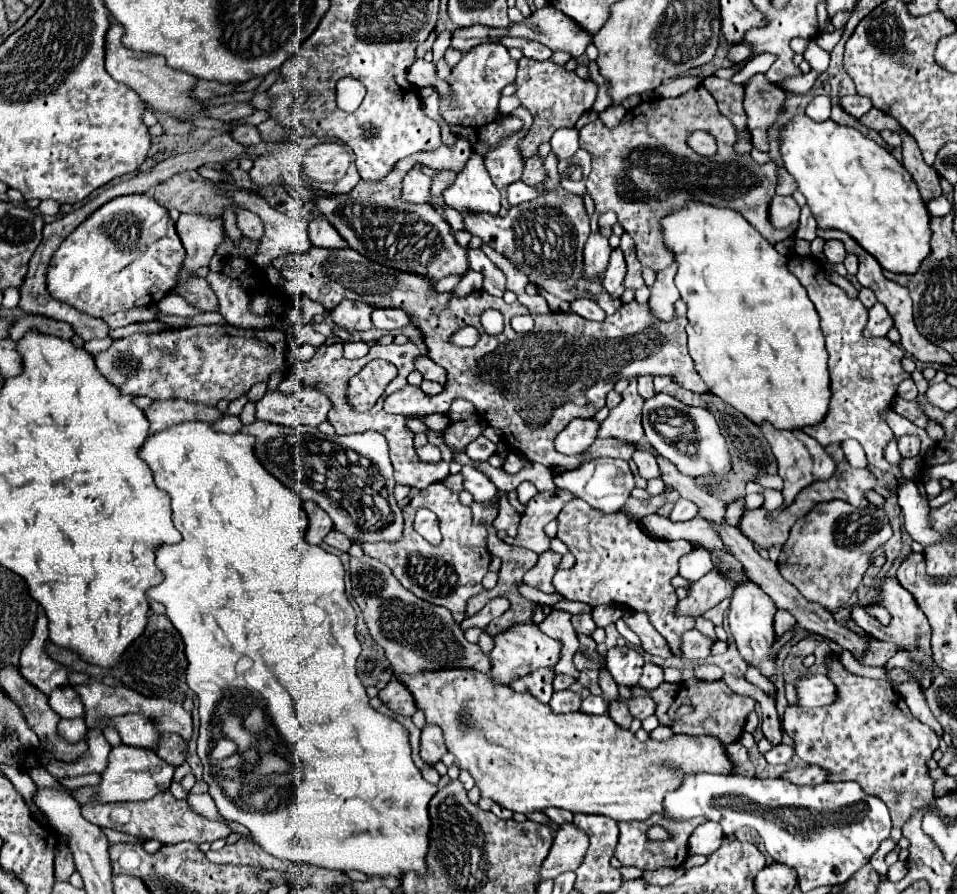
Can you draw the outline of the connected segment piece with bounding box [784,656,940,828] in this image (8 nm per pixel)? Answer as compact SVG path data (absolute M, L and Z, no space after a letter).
M830 656L830 670L828 678L834 680L838 688L838 700L830 706L822 708L804 708L804 706L788 706L784 714L784 730L794 740L794 750L800 760L806 764L816 764L826 770L826 782L846 782L854 780L866 794L878 796L882 802L888 804L892 826L902 826L910 820L912 808L920 808L934 800L934 780L928 776L928 750L936 750L940 744L938 734L916 720L908 706L904 704L904 712L898 708L900 696L892 688L888 680L870 680L860 678L844 670L838 656Z

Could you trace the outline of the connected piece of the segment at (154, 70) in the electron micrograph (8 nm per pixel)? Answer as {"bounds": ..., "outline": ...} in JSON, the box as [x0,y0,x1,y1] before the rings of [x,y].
{"bounds":[106,22,202,120],"outline":[[[112,22],[108,32],[106,32],[106,70],[108,74],[122,82],[122,84],[128,84],[132,90],[138,92],[138,96],[152,108],[158,108],[174,118],[180,118],[184,120],[184,116],[190,112],[194,116],[202,116],[202,106],[190,96],[190,90],[196,82],[194,76],[182,72],[182,70],[176,70],[176,68],[170,68],[166,64],[166,60],[162,56],[148,56],[148,54],[140,54],[140,52],[128,52],[128,48],[122,44],[122,26],[118,22]]]}

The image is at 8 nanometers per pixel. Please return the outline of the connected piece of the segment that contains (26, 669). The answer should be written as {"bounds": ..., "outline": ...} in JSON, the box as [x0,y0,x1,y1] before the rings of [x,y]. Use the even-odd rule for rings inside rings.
{"bounds":[18,616,68,696],"outline":[[[40,616],[34,626],[34,636],[26,644],[26,648],[20,654],[18,670],[22,678],[26,678],[32,686],[36,686],[46,696],[58,688],[68,684],[68,668],[56,664],[44,650],[44,644],[48,642],[48,624],[46,616]]]}

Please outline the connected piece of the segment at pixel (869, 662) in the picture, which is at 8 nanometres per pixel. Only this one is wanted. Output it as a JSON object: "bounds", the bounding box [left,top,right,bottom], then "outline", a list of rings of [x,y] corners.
{"bounds":[860,638,898,666],"outline":[[[870,638],[870,650],[864,654],[864,658],[860,660],[866,666],[886,666],[886,662],[890,660],[890,656],[896,654],[898,648],[894,648],[894,644],[882,644],[874,638]]]}

